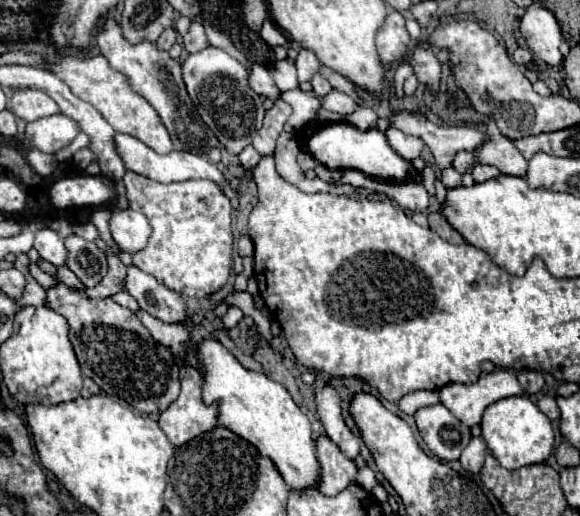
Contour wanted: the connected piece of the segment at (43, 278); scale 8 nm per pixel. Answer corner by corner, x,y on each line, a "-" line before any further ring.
30,262
30,274
32,274
32,278
34,278
38,284
42,284
44,288
46,288
46,286
54,286
54,284
56,284
56,280
54,280
54,278
50,278
48,274
44,274
44,272
38,268
38,264
36,264
36,262

